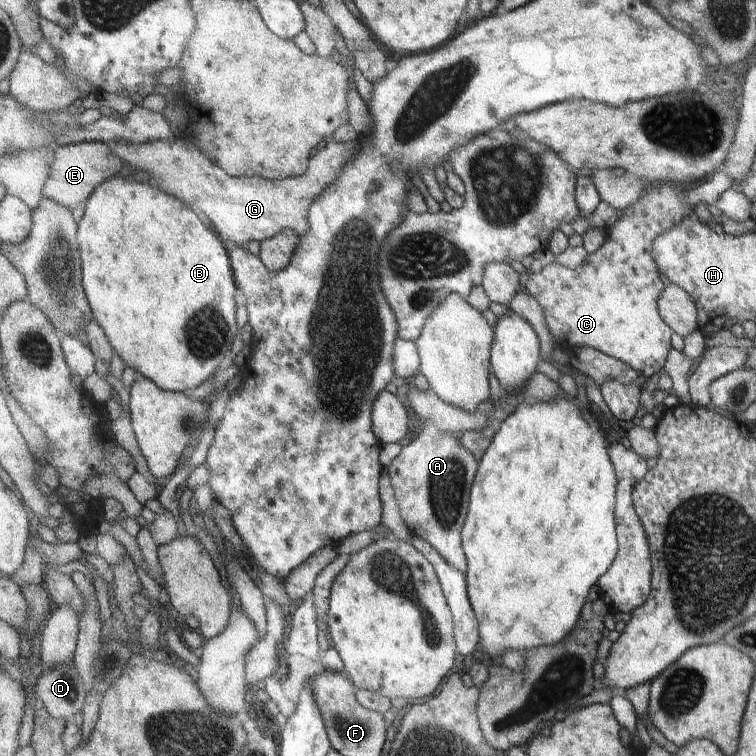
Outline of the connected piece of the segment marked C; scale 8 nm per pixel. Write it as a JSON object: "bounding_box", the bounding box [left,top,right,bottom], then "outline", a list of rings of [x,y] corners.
{"bounding_box":[526,183,693,379],"outline":[[[644,183],[639,200],[636,200],[633,206],[630,206],[622,211],[622,215],[614,222],[612,226],[607,228],[607,242],[603,243],[603,246],[599,248],[597,252],[588,254],[587,258],[584,260],[584,263],[579,266],[577,270],[571,270],[571,268],[567,268],[567,266],[561,265],[560,263],[552,262],[546,265],[540,272],[531,274],[526,283],[526,288],[543,307],[551,332],[555,340],[560,341],[560,345],[564,350],[567,351],[569,349],[585,345],[596,348],[609,356],[622,360],[625,364],[630,364],[645,379],[653,376],[653,374],[657,374],[657,372],[661,370],[666,356],[668,355],[669,349],[671,348],[671,345],[669,345],[669,337],[672,332],[658,312],[657,300],[664,286],[659,279],[659,268],[656,267],[656,262],[652,259],[652,243],[658,235],[662,232],[669,231],[671,227],[675,227],[693,210],[693,206],[689,205],[683,199],[684,195],[686,195],[686,192],[682,191],[675,183]]]}

